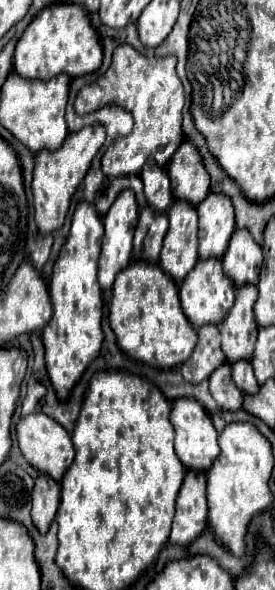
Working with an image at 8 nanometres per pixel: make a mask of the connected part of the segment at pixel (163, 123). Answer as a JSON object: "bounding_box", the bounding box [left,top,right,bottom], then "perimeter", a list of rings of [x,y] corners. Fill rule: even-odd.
{"bounding_box":[74,44,184,176],"perimeter":[[[120,44],[120,48],[116,48],[114,58],[110,68],[106,70],[106,74],[90,84],[84,86],[74,102],[74,110],[76,114],[90,114],[96,112],[108,104],[116,104],[120,108],[124,108],[126,112],[130,112],[134,116],[134,130],[124,136],[118,138],[116,144],[110,144],[110,148],[106,150],[106,154],[102,156],[102,172],[106,176],[124,176],[124,174],[138,174],[140,168],[144,166],[144,162],[148,160],[148,156],[154,156],[154,160],[164,168],[172,154],[176,152],[176,148],[182,144],[184,134],[182,134],[182,106],[184,106],[184,86],[176,74],[176,58],[174,56],[166,56],[166,58],[148,58],[144,54],[140,54],[138,50],[134,50],[130,44]]]}

